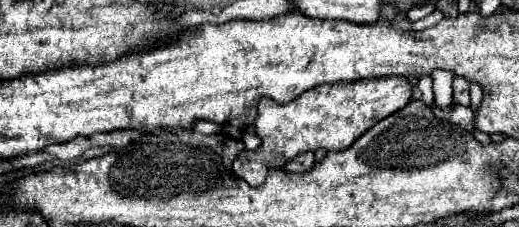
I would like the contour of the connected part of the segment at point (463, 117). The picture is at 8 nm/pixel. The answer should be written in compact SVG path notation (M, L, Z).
M433 105L433 111L435 111L437 117L449 119L451 123L455 123L455 125L463 127L465 131L473 133L473 111L471 111L471 107L459 107L459 105L455 105L455 109L451 113L445 113L445 111L437 109L437 105Z

